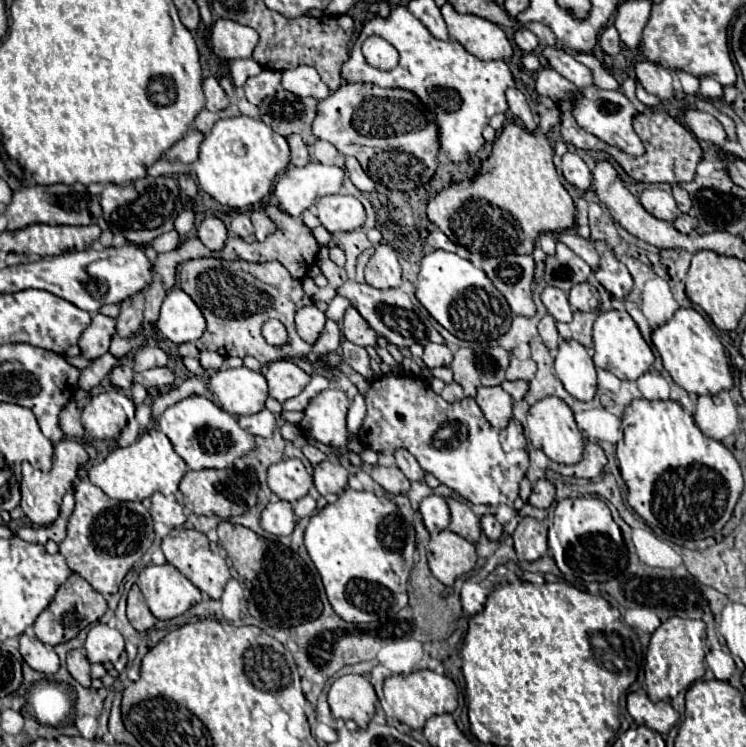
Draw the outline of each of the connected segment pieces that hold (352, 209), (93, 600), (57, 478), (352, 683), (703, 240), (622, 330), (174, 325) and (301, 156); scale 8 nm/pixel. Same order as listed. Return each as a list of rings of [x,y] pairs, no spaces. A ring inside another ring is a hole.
[[[327,195],[317,203],[317,217],[329,233],[353,231],[365,223],[365,209],[353,195]]]
[[[71,573],[69,579],[57,589],[49,607],[45,611],[41,611],[41,615],[35,619],[33,629],[35,629],[35,635],[39,641],[43,641],[47,645],[59,645],[59,643],[73,639],[87,625],[95,623],[99,617],[103,617],[105,611],[107,611],[107,601],[103,599],[103,595],[99,591],[95,591],[83,577],[79,577],[77,573]]]
[[[61,439],[55,445],[55,457],[53,457],[53,469],[49,473],[43,473],[39,469],[33,469],[27,461],[23,463],[23,479],[21,479],[21,509],[25,517],[29,517],[35,525],[49,525],[59,517],[59,507],[63,495],[75,485],[77,471],[81,465],[89,461],[83,445],[75,439]]]
[[[343,675],[333,681],[327,701],[335,719],[351,719],[361,729],[367,729],[367,723],[375,715],[377,693],[367,677]]]
[[[601,161],[601,163],[595,165],[595,169],[593,169],[593,183],[595,183],[595,193],[597,193],[599,201],[601,201],[603,205],[607,205],[611,217],[613,217],[623,229],[627,229],[631,235],[635,235],[635,237],[639,237],[639,239],[643,239],[643,241],[647,241],[647,243],[659,247],[659,249],[683,247],[683,249],[687,249],[687,251],[691,251],[691,253],[701,251],[701,249],[711,249],[711,251],[715,251],[715,253],[723,253],[723,233],[721,233],[721,231],[707,233],[707,235],[683,235],[683,233],[679,233],[671,223],[661,221],[661,219],[655,219],[651,213],[647,213],[647,211],[643,209],[643,205],[639,203],[639,199],[637,199],[635,195],[631,195],[631,193],[625,189],[623,181],[619,179],[615,167],[613,167],[609,161]]]
[[[605,311],[599,313],[593,325],[593,341],[595,341],[595,355],[593,361],[597,367],[615,373],[619,379],[637,379],[653,365],[653,351],[647,341],[641,337],[635,321],[627,311]]]
[[[171,289],[167,293],[155,325],[161,335],[175,345],[195,341],[205,331],[205,319],[201,309],[183,289]]]
[[[291,135],[287,141],[291,147],[291,163],[295,167],[305,167],[311,161],[311,157],[309,157],[309,149],[303,143],[303,139],[299,135]]]

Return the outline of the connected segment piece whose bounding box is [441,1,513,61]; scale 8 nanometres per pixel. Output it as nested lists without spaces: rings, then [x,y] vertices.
[[[449,1],[441,7],[441,13],[451,39],[459,41],[477,59],[489,61],[511,57],[511,45],[499,25],[477,15],[461,15]]]

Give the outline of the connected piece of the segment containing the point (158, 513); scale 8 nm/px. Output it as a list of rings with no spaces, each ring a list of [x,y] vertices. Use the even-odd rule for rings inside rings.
[[[161,493],[151,495],[151,517],[153,521],[161,521],[167,527],[181,527],[185,523],[183,507],[175,501],[173,495],[165,497]]]

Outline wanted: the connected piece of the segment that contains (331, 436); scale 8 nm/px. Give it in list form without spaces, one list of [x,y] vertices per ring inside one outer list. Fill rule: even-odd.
[[[325,389],[319,395],[315,395],[307,409],[305,419],[299,424],[305,437],[341,447],[347,443],[347,411],[349,411],[349,399],[343,391],[337,389]]]

